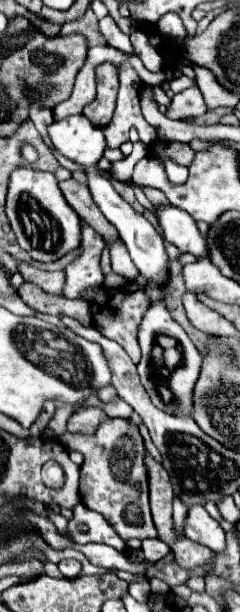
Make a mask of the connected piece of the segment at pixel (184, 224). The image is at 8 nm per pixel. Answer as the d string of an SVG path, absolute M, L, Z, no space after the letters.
M167 206L167 208L157 208L157 218L163 228L165 240L175 244L181 252L189 252L195 258L209 258L209 246L203 234L199 232L195 220L189 218L187 212Z

